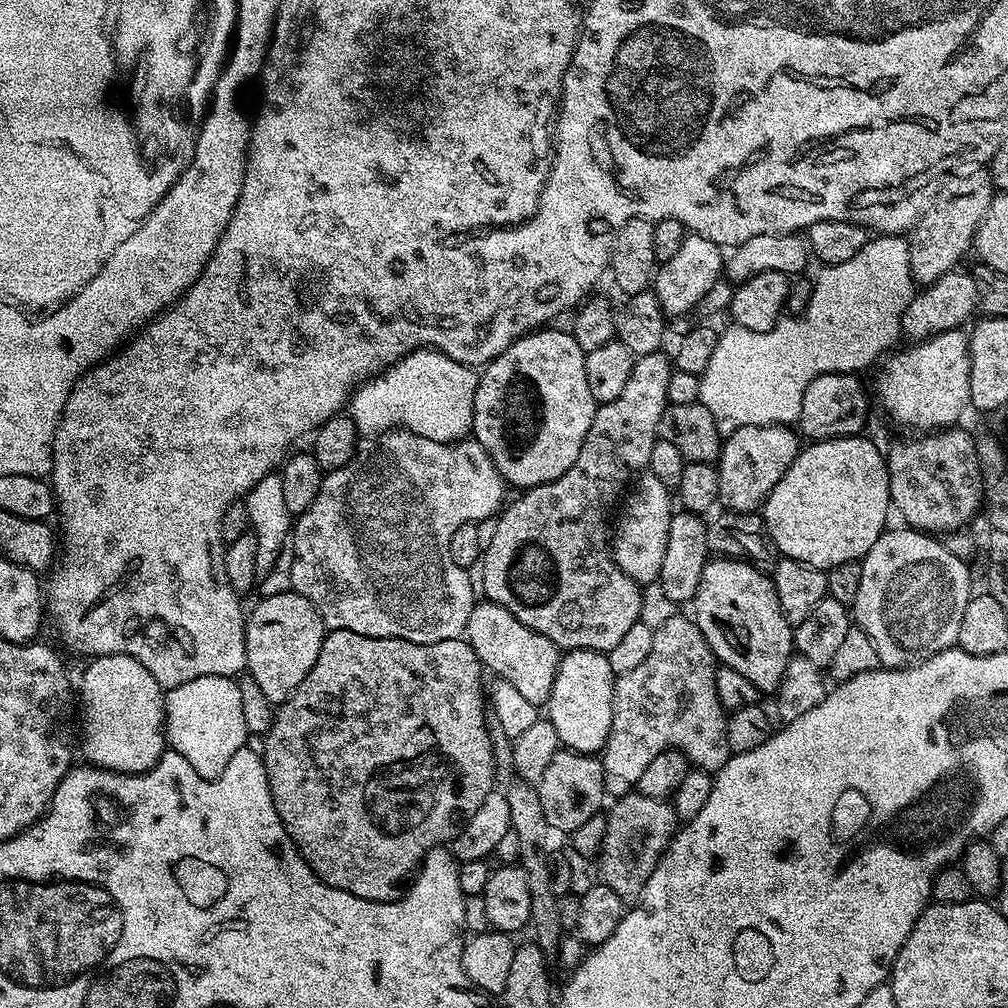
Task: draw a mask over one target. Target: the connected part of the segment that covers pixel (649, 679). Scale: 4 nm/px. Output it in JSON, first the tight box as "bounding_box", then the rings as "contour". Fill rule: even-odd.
{"bounding_box":[602,616,729,798],"contour":[[[672,616],[665,622],[661,628],[657,627],[654,631],[654,646],[647,656],[646,662],[642,662],[642,666],[632,670],[630,674],[622,674],[615,677],[616,689],[614,690],[614,702],[612,703],[612,729],[608,735],[608,740],[602,749],[602,759],[604,762],[604,790],[609,797],[619,798],[629,791],[637,782],[638,778],[642,778],[646,766],[650,766],[650,761],[658,758],[658,754],[663,752],[671,752],[673,750],[680,752],[688,760],[689,765],[695,766],[699,771],[715,774],[729,758],[728,743],[726,742],[726,726],[728,725],[728,716],[726,709],[718,702],[718,690],[716,689],[716,669],[718,661],[716,656],[710,650],[710,646],[706,642],[706,638],[702,634],[702,630],[698,630],[695,619],[684,616]]]}

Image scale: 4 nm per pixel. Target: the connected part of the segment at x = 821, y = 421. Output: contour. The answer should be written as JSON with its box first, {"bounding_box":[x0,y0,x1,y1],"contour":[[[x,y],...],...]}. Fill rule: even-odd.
{"bounding_box":[796,372,868,441],"contour":[[[827,372],[806,386],[796,419],[798,432],[805,441],[833,440],[839,436],[858,436],[868,420],[868,396],[859,375],[850,372]]]}

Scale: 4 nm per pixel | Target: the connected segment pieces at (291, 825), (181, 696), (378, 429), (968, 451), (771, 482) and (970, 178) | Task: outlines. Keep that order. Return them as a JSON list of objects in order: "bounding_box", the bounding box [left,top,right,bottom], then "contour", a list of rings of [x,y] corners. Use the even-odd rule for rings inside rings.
[{"bounding_box":[262,628,496,902],"contour":[[[337,628],[325,635],[322,650],[318,650],[318,662],[310,666],[310,674],[306,674],[299,686],[275,709],[272,725],[263,735],[262,753],[274,810],[278,810],[278,818],[286,834],[290,834],[294,846],[319,880],[358,898],[378,902],[399,900],[406,891],[403,880],[407,881],[419,869],[424,857],[432,849],[455,840],[457,832],[472,817],[474,810],[478,810],[478,806],[486,802],[488,795],[494,791],[496,759],[492,757],[489,725],[484,725],[486,684],[480,681],[480,672],[482,673],[482,665],[478,654],[464,638],[419,644],[402,638],[354,634],[354,630]]]},{"bounding_box":[164,676,250,780],"contour":[[[203,676],[194,678],[194,682],[182,682],[182,686],[167,689],[164,698],[164,719],[166,721],[166,740],[171,751],[182,754],[190,766],[203,780],[213,780],[220,776],[222,770],[238,754],[240,748],[245,747],[250,735],[243,718],[243,704],[237,681],[231,676]]]},{"bounding_box":[350,348,479,444],"contour":[[[422,348],[403,356],[371,382],[361,383],[350,397],[350,415],[357,433],[364,438],[401,427],[416,436],[450,444],[471,433],[474,394],[479,381],[475,367]]]},{"bounding_box":[886,426,984,534],"contour":[[[948,426],[943,430],[932,430],[927,434],[929,436],[920,436],[917,440],[908,440],[905,444],[896,444],[892,449],[887,449],[886,459],[888,461],[888,477],[890,478],[890,494],[892,495],[890,504],[893,509],[900,511],[900,516],[905,525],[915,528],[917,532],[926,532],[929,534],[951,534],[967,529],[968,523],[976,516],[976,511],[981,511],[984,503],[984,487],[982,486],[982,478],[980,477],[980,463],[978,462],[978,454],[976,453],[976,441],[973,433],[963,432],[960,426]]]},{"bounding_box":[716,424,801,512],"contour":[[[763,424],[727,433],[716,464],[719,503],[730,512],[756,512],[768,499],[774,486],[778,486],[782,474],[786,474],[801,447],[801,437],[788,426]]]},{"bounding_box":[907,166,994,286],"contour":[[[984,166],[973,167],[963,174],[949,175],[947,180],[948,188],[939,189],[939,198],[933,200],[931,206],[912,225],[907,237],[912,279],[920,286],[933,284],[942,278],[942,274],[953,271],[959,265],[956,263],[967,252],[973,251],[976,231],[990,210],[994,195],[992,173]]]}]

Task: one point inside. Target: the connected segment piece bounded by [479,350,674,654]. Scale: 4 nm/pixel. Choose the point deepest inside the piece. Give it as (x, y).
(549, 561)

